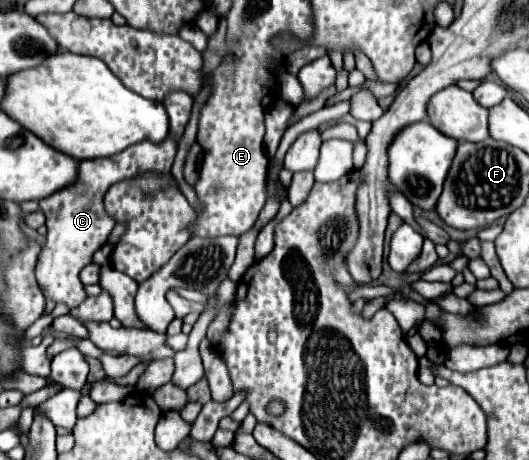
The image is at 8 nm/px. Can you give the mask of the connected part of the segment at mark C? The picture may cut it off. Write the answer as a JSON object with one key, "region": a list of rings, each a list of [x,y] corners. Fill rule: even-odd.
{"region":[[[168,136],[164,142],[160,142],[160,146],[152,146],[152,142],[140,142],[136,146],[128,146],[124,154],[114,154],[112,158],[82,160],[78,164],[78,178],[72,186],[52,194],[52,198],[40,200],[40,210],[46,214],[48,234],[46,246],[42,248],[36,264],[36,280],[46,298],[64,302],[70,308],[76,308],[86,300],[86,292],[78,274],[86,264],[92,262],[94,252],[108,242],[108,236],[116,224],[116,220],[104,210],[104,194],[112,184],[128,180],[136,174],[170,174],[176,148],[176,140]]]}

